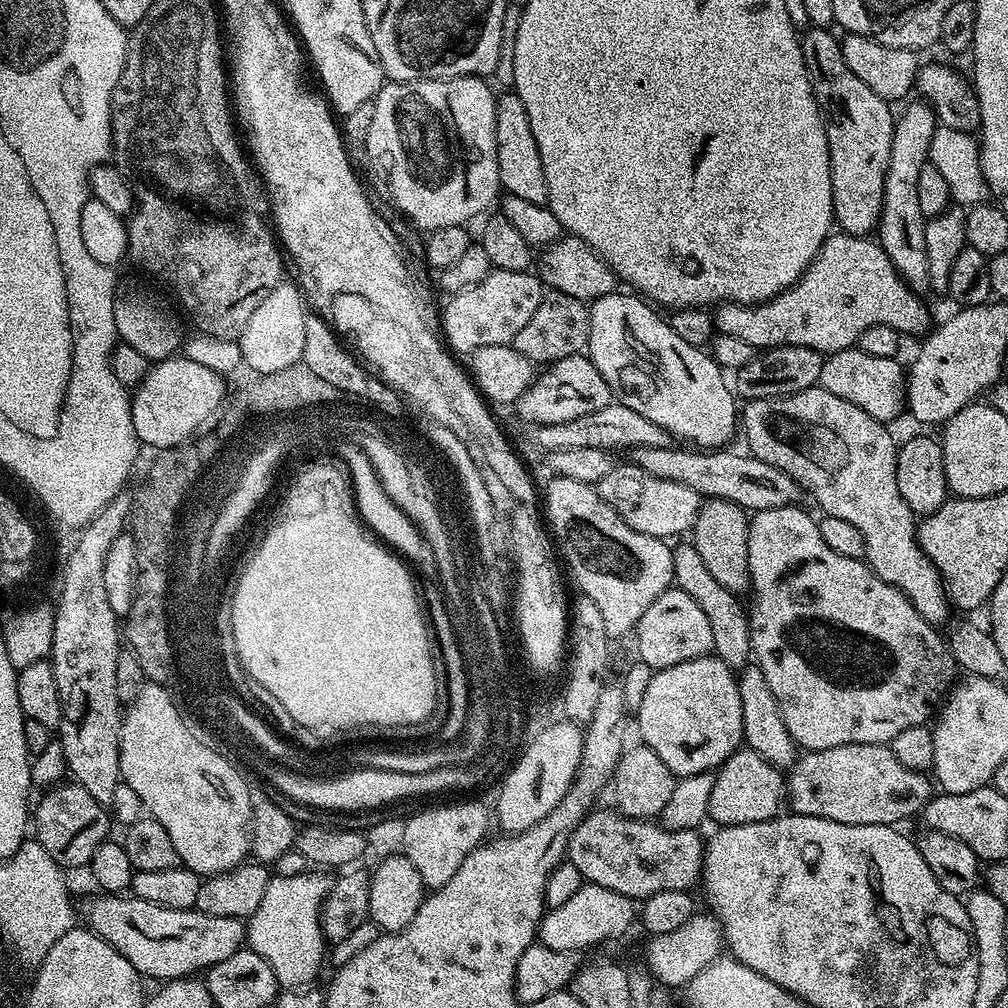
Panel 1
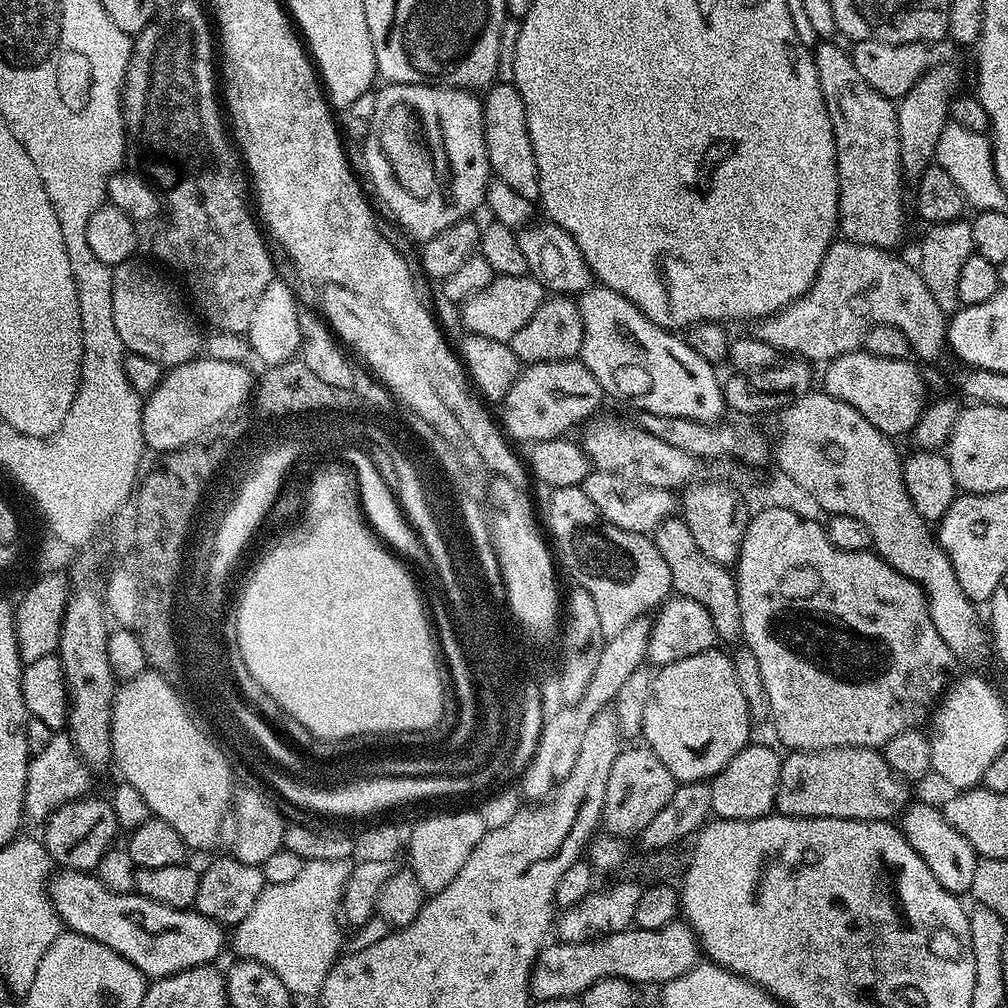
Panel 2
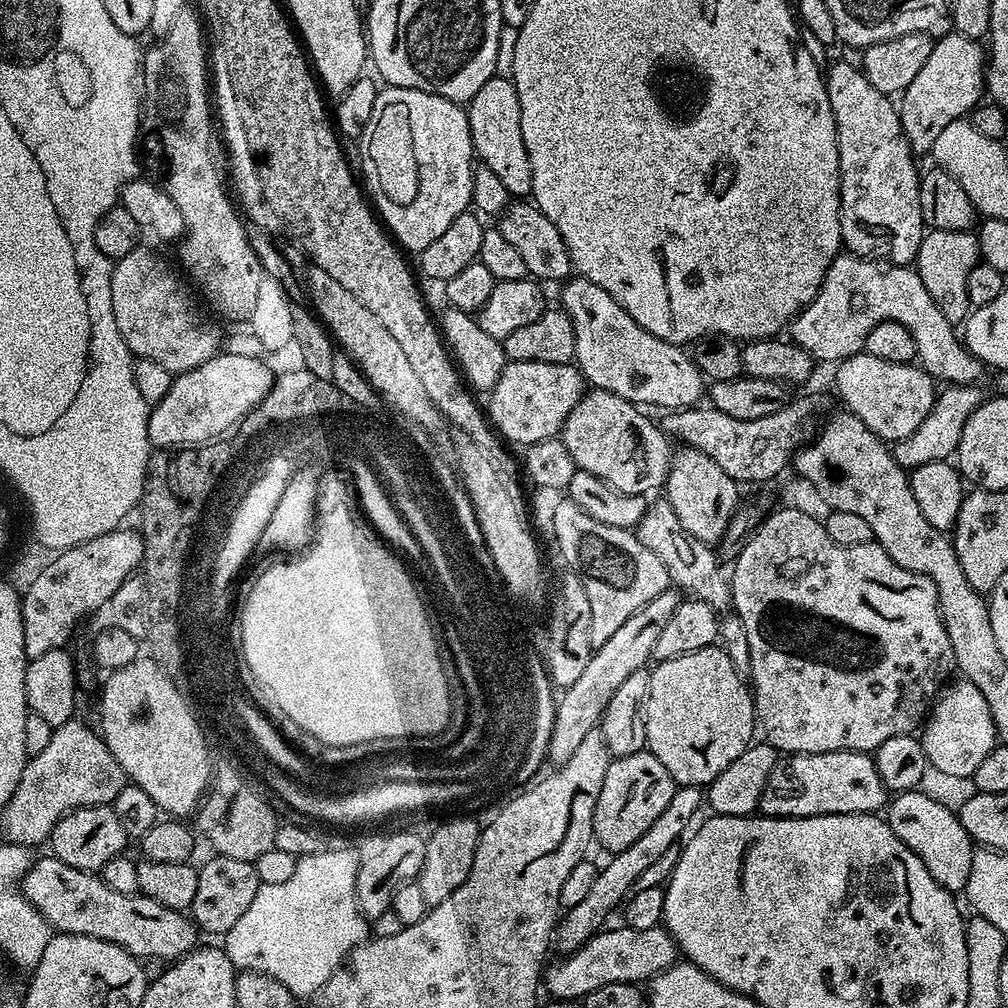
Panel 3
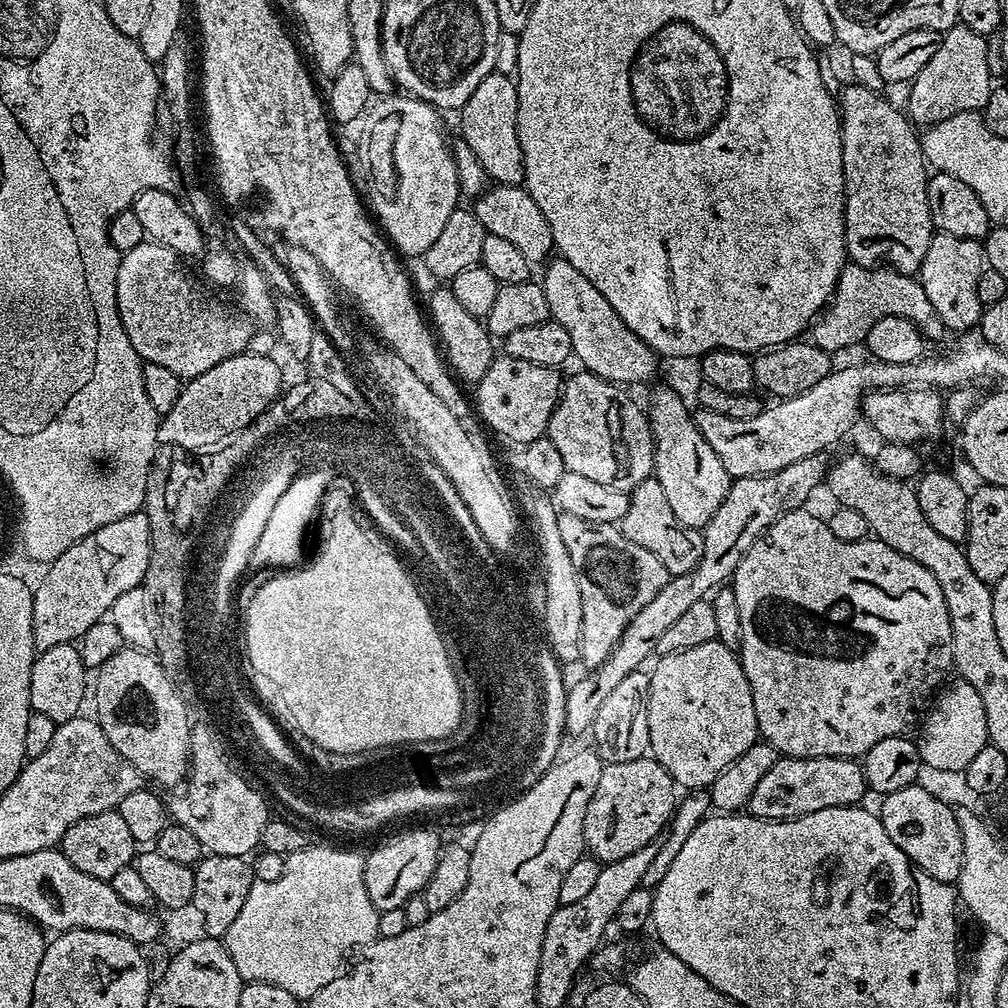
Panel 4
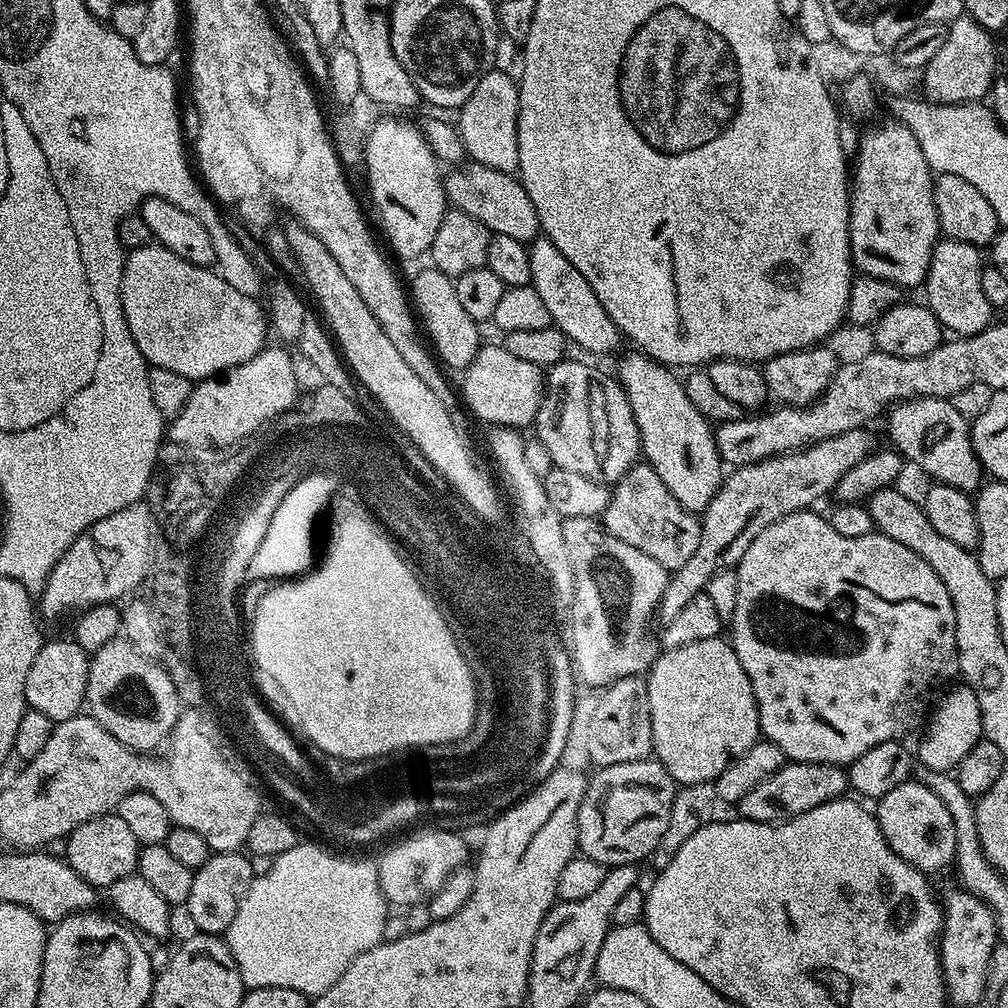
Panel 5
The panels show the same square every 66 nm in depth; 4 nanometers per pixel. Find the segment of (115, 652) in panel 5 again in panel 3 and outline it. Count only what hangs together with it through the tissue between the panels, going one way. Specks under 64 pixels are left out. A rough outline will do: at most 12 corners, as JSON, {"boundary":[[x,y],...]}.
{"boundary":[[152,658],[103,678],[98,728],[161,813],[214,775],[192,704]]}

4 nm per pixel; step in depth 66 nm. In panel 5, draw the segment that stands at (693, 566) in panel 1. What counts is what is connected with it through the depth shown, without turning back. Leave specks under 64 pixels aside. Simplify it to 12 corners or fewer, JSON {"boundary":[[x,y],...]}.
{"boundary":[[637,462],[608,497],[607,532],[669,573],[700,522]]}

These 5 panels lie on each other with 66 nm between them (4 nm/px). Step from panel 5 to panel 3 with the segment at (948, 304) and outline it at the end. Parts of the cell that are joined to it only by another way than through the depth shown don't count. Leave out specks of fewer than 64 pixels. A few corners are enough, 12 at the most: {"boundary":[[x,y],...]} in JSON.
{"boundary":[[925,231],[914,267],[954,326],[968,319],[975,231]]}

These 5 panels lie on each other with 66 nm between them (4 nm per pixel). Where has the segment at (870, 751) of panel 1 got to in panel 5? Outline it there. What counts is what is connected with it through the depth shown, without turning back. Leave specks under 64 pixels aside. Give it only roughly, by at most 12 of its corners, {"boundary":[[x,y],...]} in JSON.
{"boundary":[[785,762],[738,816],[778,824],[849,791],[835,764]]}

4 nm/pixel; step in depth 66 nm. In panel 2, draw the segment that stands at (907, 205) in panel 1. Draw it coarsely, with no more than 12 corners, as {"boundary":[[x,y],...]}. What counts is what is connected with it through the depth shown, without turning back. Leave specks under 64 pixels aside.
{"boundary":[[932,66],[896,104],[900,167],[919,180],[961,91]]}

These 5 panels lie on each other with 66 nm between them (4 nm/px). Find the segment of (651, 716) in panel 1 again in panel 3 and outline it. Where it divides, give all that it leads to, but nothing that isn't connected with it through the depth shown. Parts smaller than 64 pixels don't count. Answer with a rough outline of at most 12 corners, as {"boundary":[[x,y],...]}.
{"boundary":[[723,647],[648,672],[647,751],[707,786],[757,731]]}

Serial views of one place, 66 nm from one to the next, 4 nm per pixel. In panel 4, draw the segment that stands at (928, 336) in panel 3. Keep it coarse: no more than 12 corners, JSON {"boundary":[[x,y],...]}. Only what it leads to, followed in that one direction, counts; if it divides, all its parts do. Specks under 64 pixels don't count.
{"boundary":[[849,263],[810,340],[837,354],[882,318],[946,335],[919,279]]}

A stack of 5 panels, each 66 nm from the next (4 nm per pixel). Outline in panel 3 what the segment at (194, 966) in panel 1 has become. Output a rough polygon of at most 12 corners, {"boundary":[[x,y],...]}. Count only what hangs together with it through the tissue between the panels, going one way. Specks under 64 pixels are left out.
{"boundary":[[51,854],[22,881],[57,933],[175,962],[198,944],[185,913],[114,890]]}

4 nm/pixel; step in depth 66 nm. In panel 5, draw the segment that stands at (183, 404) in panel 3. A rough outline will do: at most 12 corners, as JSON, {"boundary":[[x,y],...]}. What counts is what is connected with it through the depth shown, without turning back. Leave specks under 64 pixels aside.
{"boundary":[[265,347],[199,381],[167,425],[228,450],[297,403],[296,368]]}

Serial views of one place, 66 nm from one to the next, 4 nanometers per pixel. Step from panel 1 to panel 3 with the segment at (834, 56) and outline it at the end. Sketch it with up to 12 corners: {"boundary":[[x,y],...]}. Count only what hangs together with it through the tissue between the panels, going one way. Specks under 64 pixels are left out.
{"boundary":[[827,69],[840,238],[911,265],[926,231],[893,97]]}

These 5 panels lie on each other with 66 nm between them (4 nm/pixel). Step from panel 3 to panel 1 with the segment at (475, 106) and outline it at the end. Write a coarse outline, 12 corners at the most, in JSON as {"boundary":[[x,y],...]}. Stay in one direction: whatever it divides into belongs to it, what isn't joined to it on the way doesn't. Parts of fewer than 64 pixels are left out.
{"boundary":[[515,90],[497,95],[501,189],[547,205],[542,154]]}

